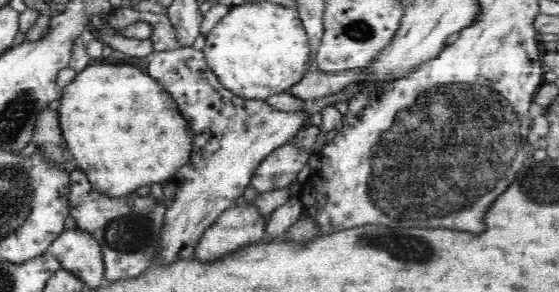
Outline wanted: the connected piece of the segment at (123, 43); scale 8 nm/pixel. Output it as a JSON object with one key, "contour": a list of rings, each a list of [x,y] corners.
{"contour":[[[106,24],[100,30],[100,36],[94,36],[94,40],[102,42],[104,46],[110,46],[116,52],[126,54],[128,58],[148,58],[154,54],[152,40],[136,40],[136,38],[116,36],[116,30],[110,24]]]}

